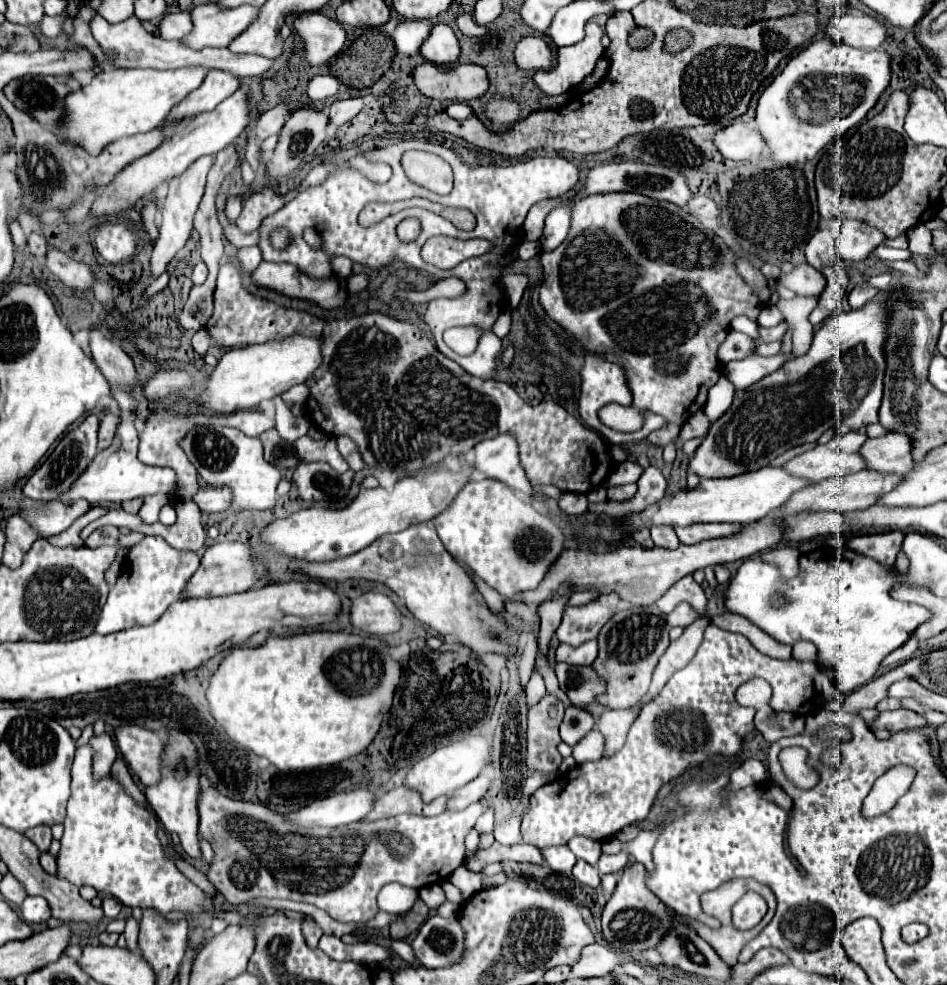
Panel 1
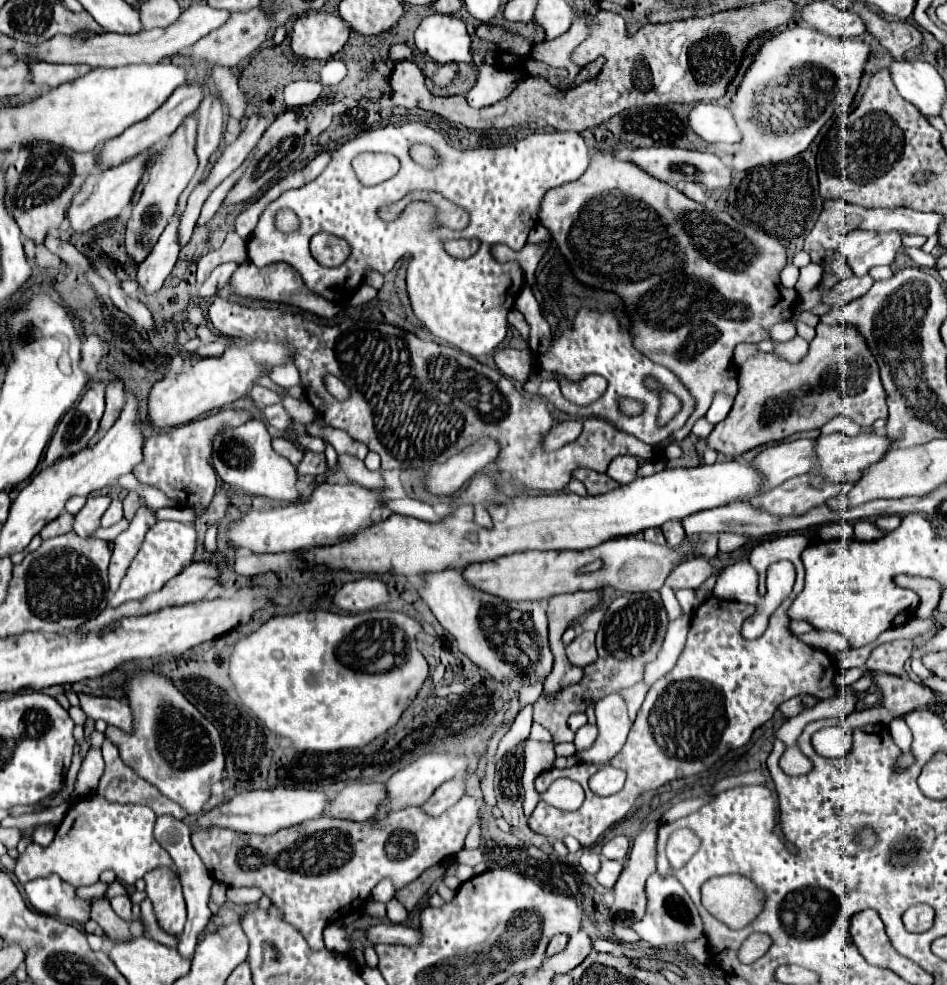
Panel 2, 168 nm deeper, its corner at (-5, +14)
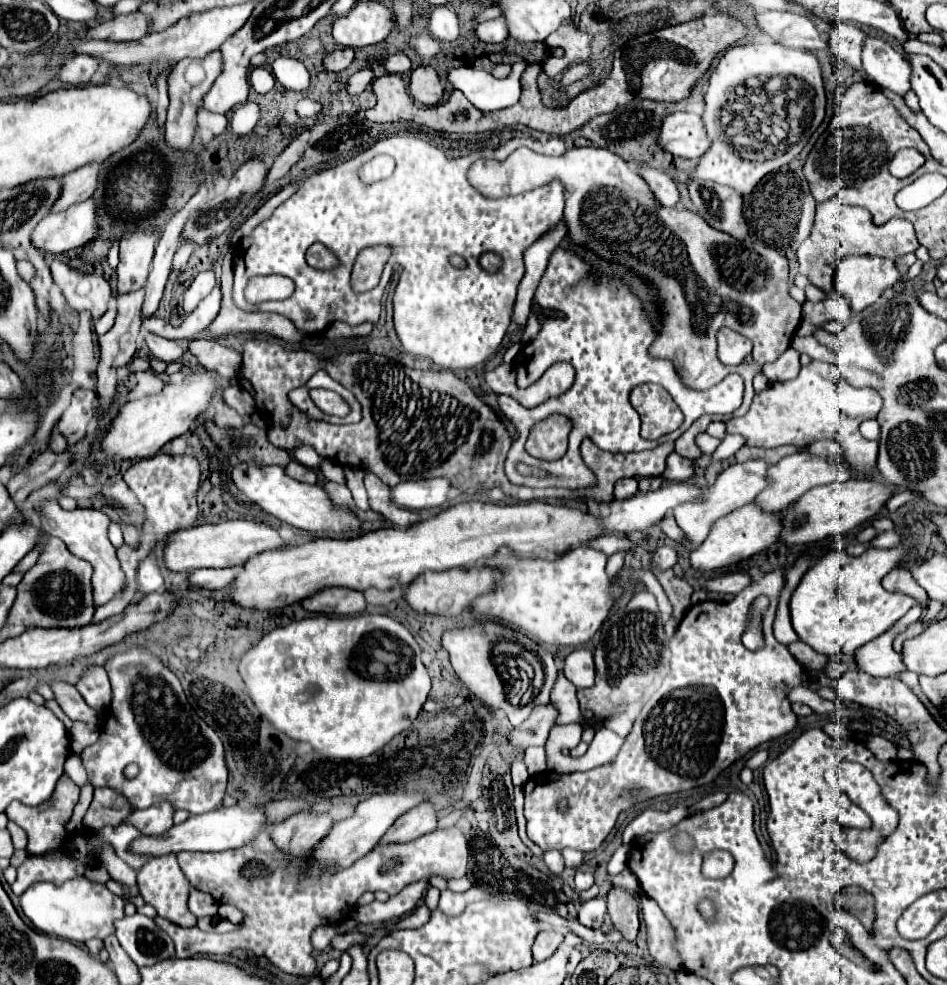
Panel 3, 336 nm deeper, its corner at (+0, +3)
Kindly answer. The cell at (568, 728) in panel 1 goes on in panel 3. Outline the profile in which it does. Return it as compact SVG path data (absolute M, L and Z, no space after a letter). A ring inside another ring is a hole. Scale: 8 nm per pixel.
M565 724L551 728L548 740L545 744L547 754L559 754L561 748L575 748L581 742L581 724Z

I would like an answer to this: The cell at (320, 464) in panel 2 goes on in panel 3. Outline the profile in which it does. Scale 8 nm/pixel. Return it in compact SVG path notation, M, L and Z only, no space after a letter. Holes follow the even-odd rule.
M291 460L289 466L285 468L285 474L293 480L299 480L299 482L307 482L307 484L315 484L317 482L317 472L313 468L307 468L303 464L299 464L297 460Z

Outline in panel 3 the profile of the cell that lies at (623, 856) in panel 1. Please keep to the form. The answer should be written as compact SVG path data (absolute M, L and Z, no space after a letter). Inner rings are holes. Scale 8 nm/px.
M621 846L621 848L613 854L613 858L611 858L607 864L607 871L611 876L617 876L617 874L627 868L627 854L629 854L629 848L627 848L627 846Z

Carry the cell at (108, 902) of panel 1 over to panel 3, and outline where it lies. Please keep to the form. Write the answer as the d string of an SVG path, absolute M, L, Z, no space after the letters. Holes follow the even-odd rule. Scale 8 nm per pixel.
M143 914L125 916L115 922L115 928L119 944L139 968L175 956L173 940L155 924L153 918Z

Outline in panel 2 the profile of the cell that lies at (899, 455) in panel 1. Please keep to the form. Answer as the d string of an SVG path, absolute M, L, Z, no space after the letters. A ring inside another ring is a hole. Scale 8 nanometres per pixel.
M872 429L860 431L856 437L848 437L844 433L832 433L832 435L820 435L818 437L818 445L816 445L816 455L818 455L818 465L814 469L814 473L826 477L828 481L858 481L860 473L864 473L864 469L868 469L868 465L874 465L876 461L880 461L880 457L884 457L884 453L888 453L892 441L888 435L878 435Z

